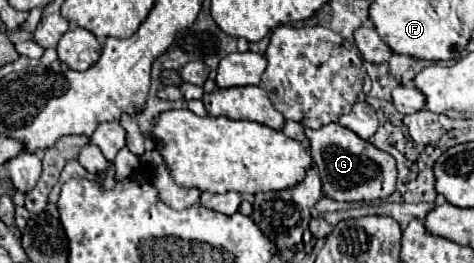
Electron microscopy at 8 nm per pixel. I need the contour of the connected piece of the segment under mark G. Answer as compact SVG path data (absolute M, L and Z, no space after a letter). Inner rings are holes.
M329 123L321 129L305 129L305 135L311 143L311 157L319 169L327 197L335 201L373 201L385 199L395 191L397 167L389 153L379 151L339 123Z

